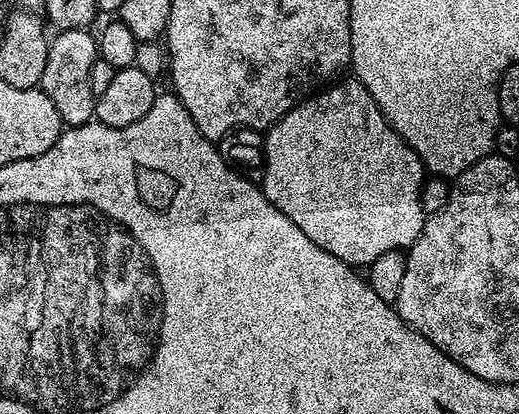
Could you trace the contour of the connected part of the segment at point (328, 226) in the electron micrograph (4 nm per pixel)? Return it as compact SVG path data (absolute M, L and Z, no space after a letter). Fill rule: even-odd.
M356 79L348 80L338 80L312 95L306 96L298 101L297 106L287 115L283 115L276 123L269 126L264 134L265 171L259 178L259 184L265 193L265 198L276 209L283 211L283 215L287 215L287 219L291 219L291 223L295 223L295 227L299 227L299 231L303 231L303 235L307 235L307 239L311 239L311 243L315 243L315 247L323 247L323 251L335 255L335 259L339 259L348 265L367 267L375 259L379 259L379 255L408 250L409 246L415 243L415 239L419 239L427 216L425 203L421 199L421 190L425 188L427 180L427 170L413 148L390 127L389 120L379 111L375 99L371 99L367 87L363 87L361 82Z

